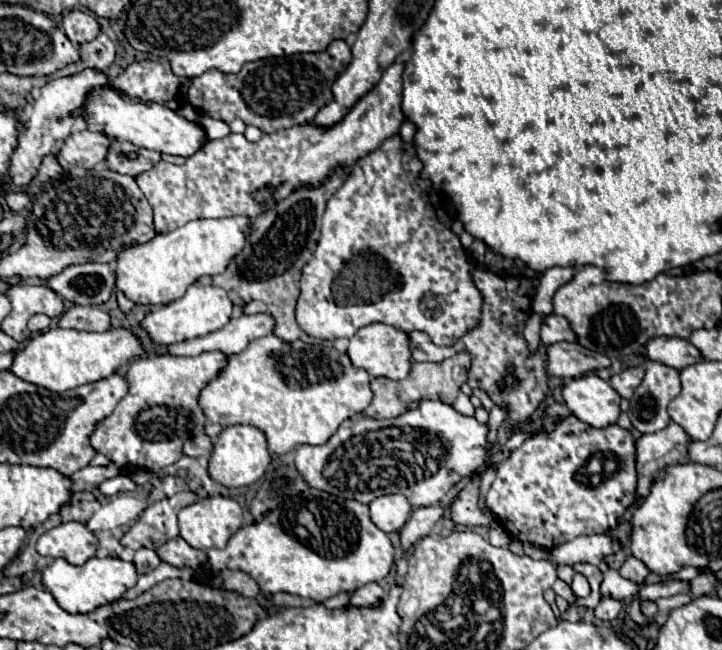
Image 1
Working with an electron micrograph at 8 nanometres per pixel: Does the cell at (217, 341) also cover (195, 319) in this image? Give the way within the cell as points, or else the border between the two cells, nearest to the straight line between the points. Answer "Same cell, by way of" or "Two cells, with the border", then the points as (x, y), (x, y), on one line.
Two cells, with the border (166, 349), (171, 345), (197, 337), (204, 337), (213, 331), (218, 331), (227, 325), (232, 318)

